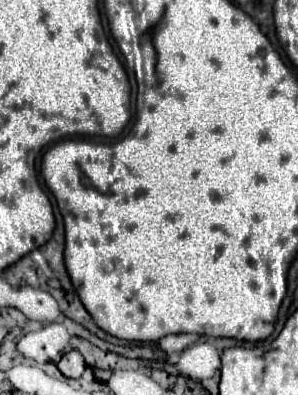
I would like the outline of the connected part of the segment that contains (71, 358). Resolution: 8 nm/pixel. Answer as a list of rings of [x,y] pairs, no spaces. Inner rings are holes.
[[[70,350],[68,354],[64,354],[56,366],[66,378],[80,378],[86,370],[86,362],[78,350]]]

